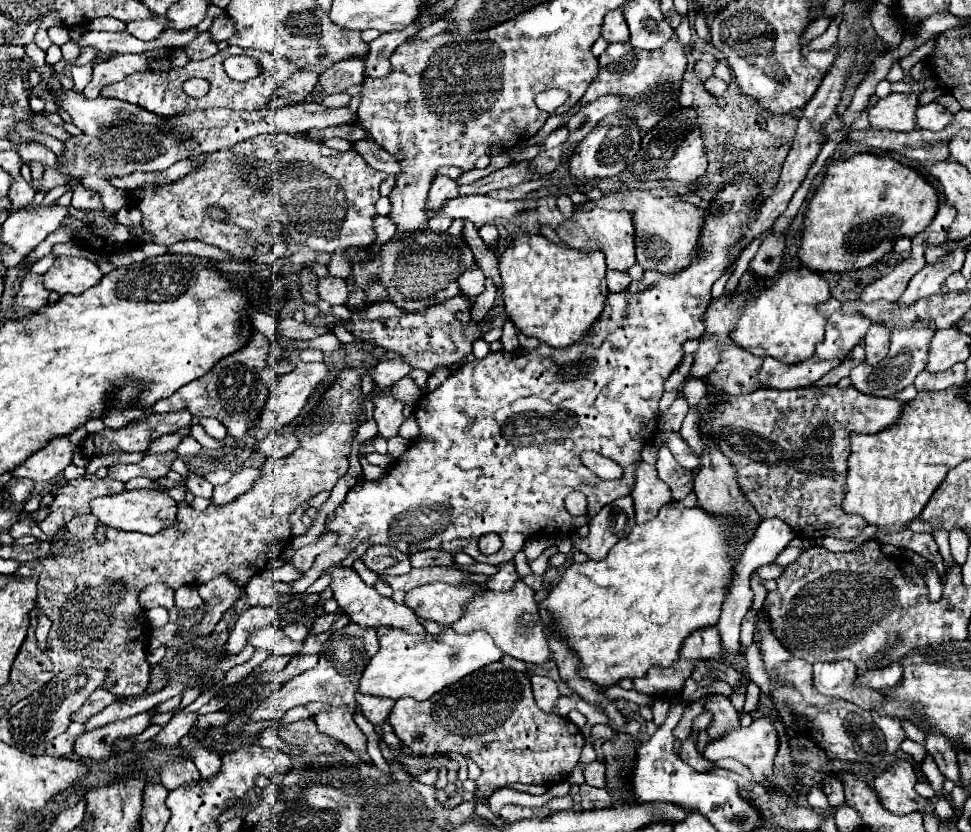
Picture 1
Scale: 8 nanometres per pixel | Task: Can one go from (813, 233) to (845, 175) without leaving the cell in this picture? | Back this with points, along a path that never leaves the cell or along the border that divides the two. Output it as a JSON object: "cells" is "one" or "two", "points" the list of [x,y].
{"cells":"one","points":[[829,206]]}

